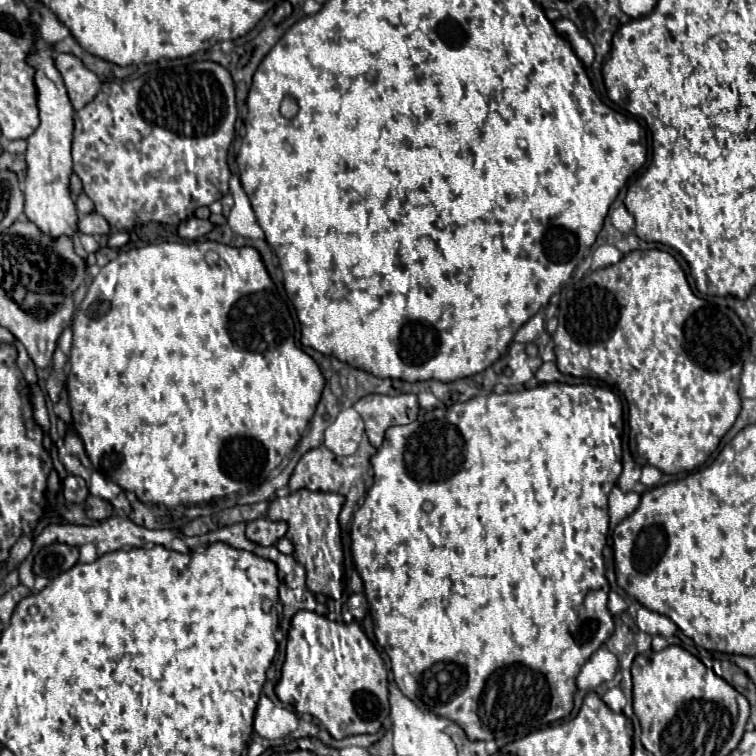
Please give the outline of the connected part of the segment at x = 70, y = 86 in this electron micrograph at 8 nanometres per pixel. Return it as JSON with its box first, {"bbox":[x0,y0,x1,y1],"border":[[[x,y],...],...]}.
{"bbox":[56,53,102,111],"border":[[[70,53],[56,55],[56,67],[62,73],[64,85],[68,89],[70,101],[72,101],[72,107],[76,111],[82,109],[86,103],[90,103],[98,95],[102,81],[92,71],[88,71],[80,63],[78,57],[74,57]]]}

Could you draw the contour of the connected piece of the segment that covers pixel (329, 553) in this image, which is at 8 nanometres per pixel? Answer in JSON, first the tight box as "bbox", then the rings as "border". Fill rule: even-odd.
{"bbox":[268,489,344,597],"border":[[[300,489],[286,497],[276,497],[270,501],[268,517],[272,521],[286,521],[288,531],[286,537],[294,545],[294,557],[306,569],[306,587],[314,595],[330,597],[330,581],[332,569],[330,563],[338,565],[342,559],[342,545],[340,545],[340,527],[338,527],[338,513],[342,509],[344,497],[340,493],[322,493],[322,491],[308,491]]]}

